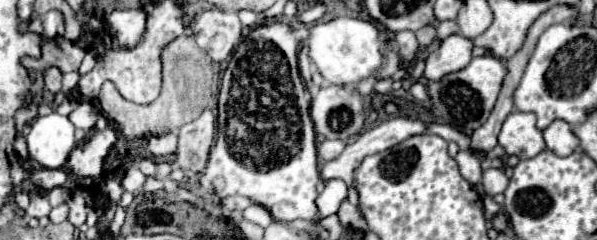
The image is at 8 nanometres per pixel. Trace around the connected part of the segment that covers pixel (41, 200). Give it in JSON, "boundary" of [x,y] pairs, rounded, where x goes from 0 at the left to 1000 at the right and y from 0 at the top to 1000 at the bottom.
{"boundary":[[[50,800],[50,858],[44,867],[44,892],[47,892],[50,908],[80,900],[80,892],[84,892],[84,850],[80,850],[77,817],[67,808],[67,800]]]}

